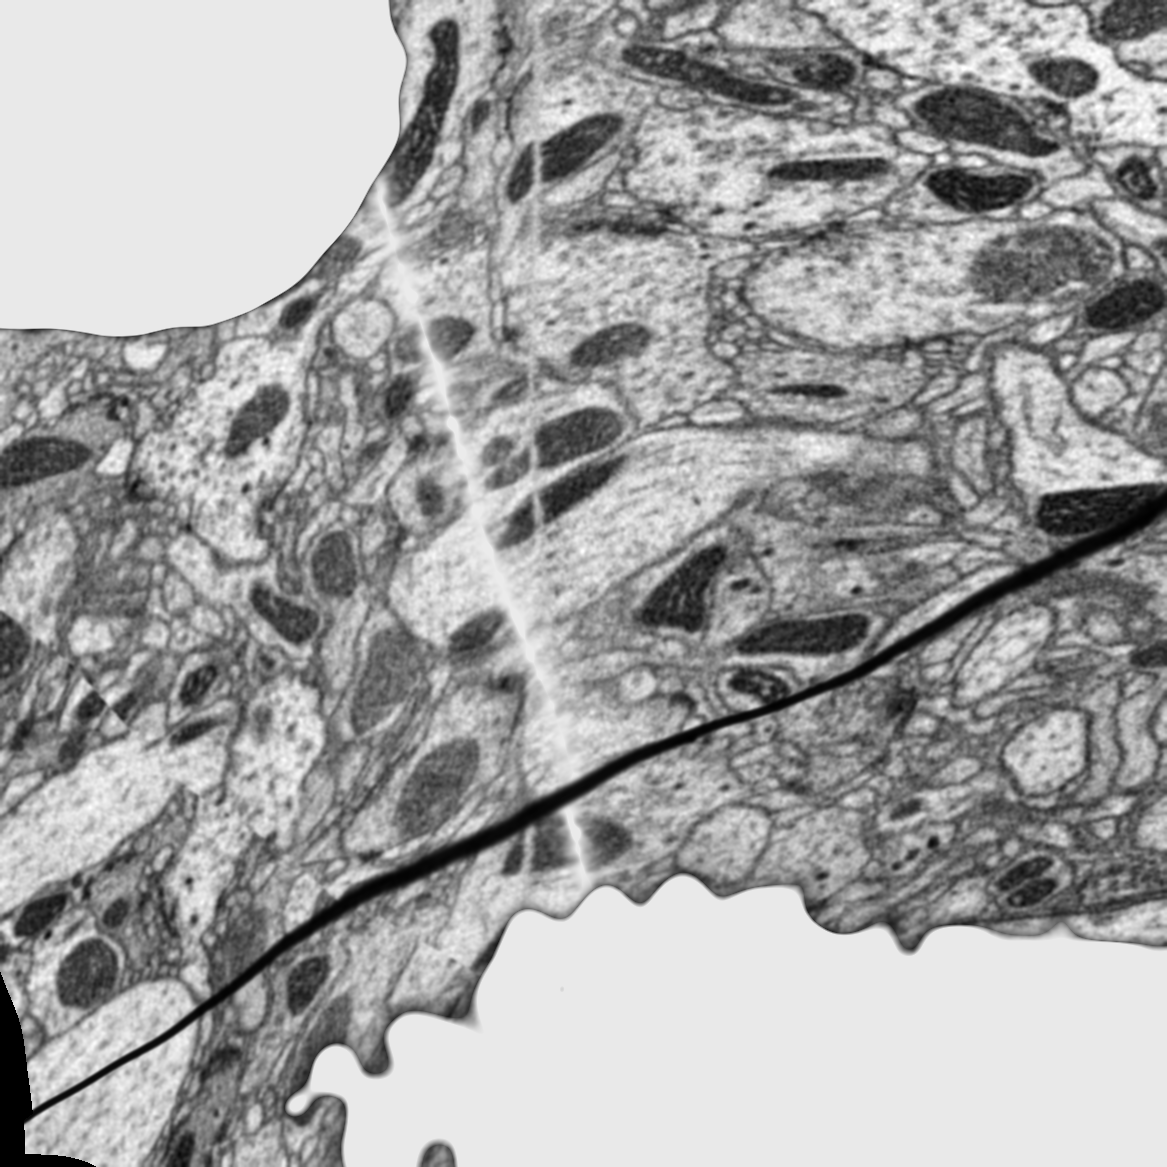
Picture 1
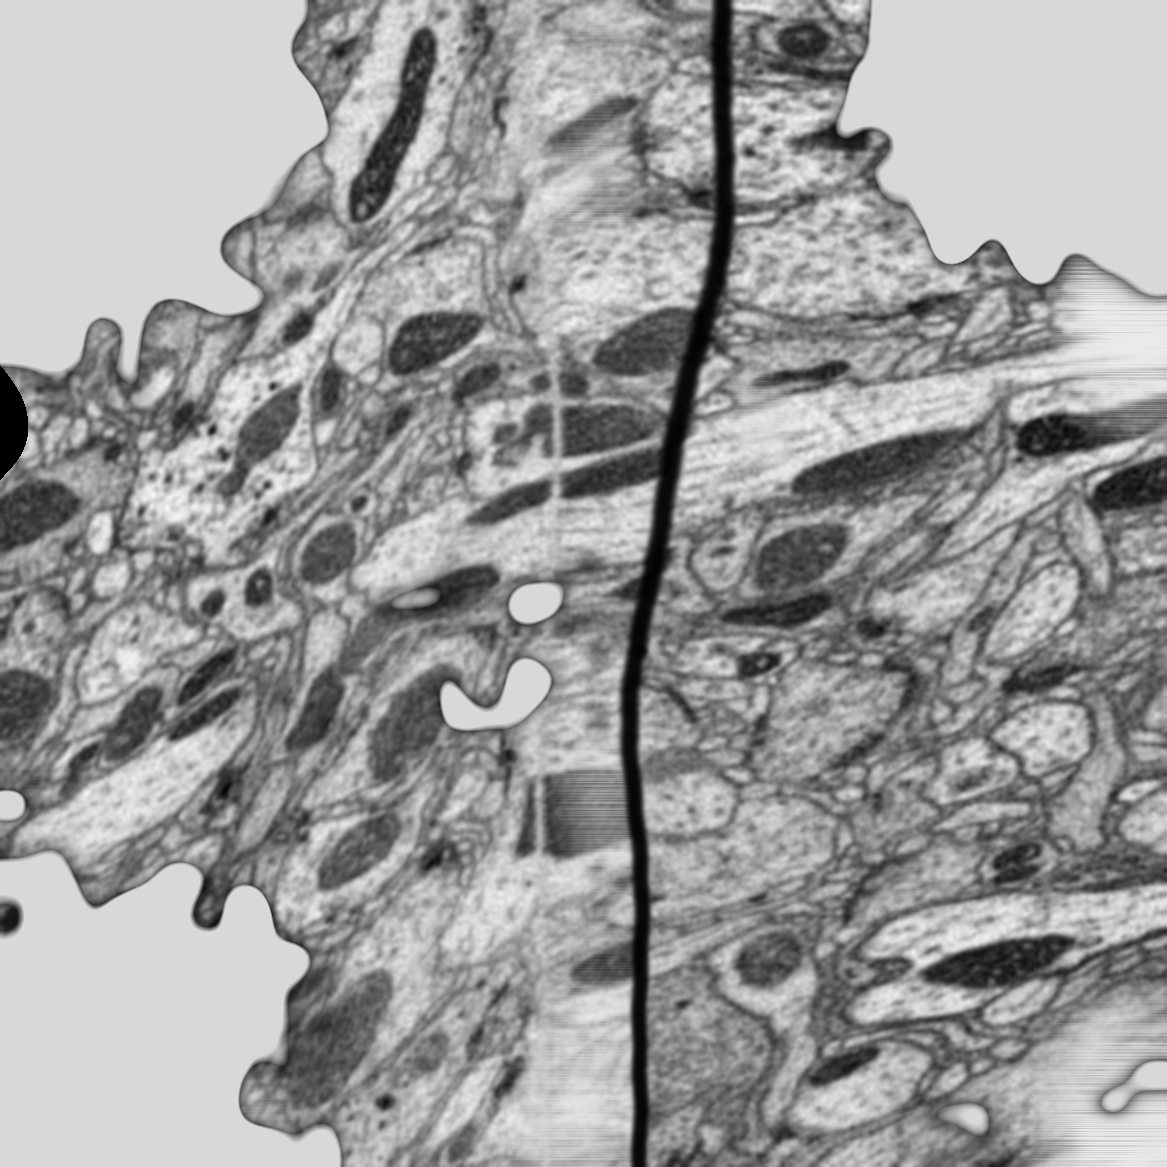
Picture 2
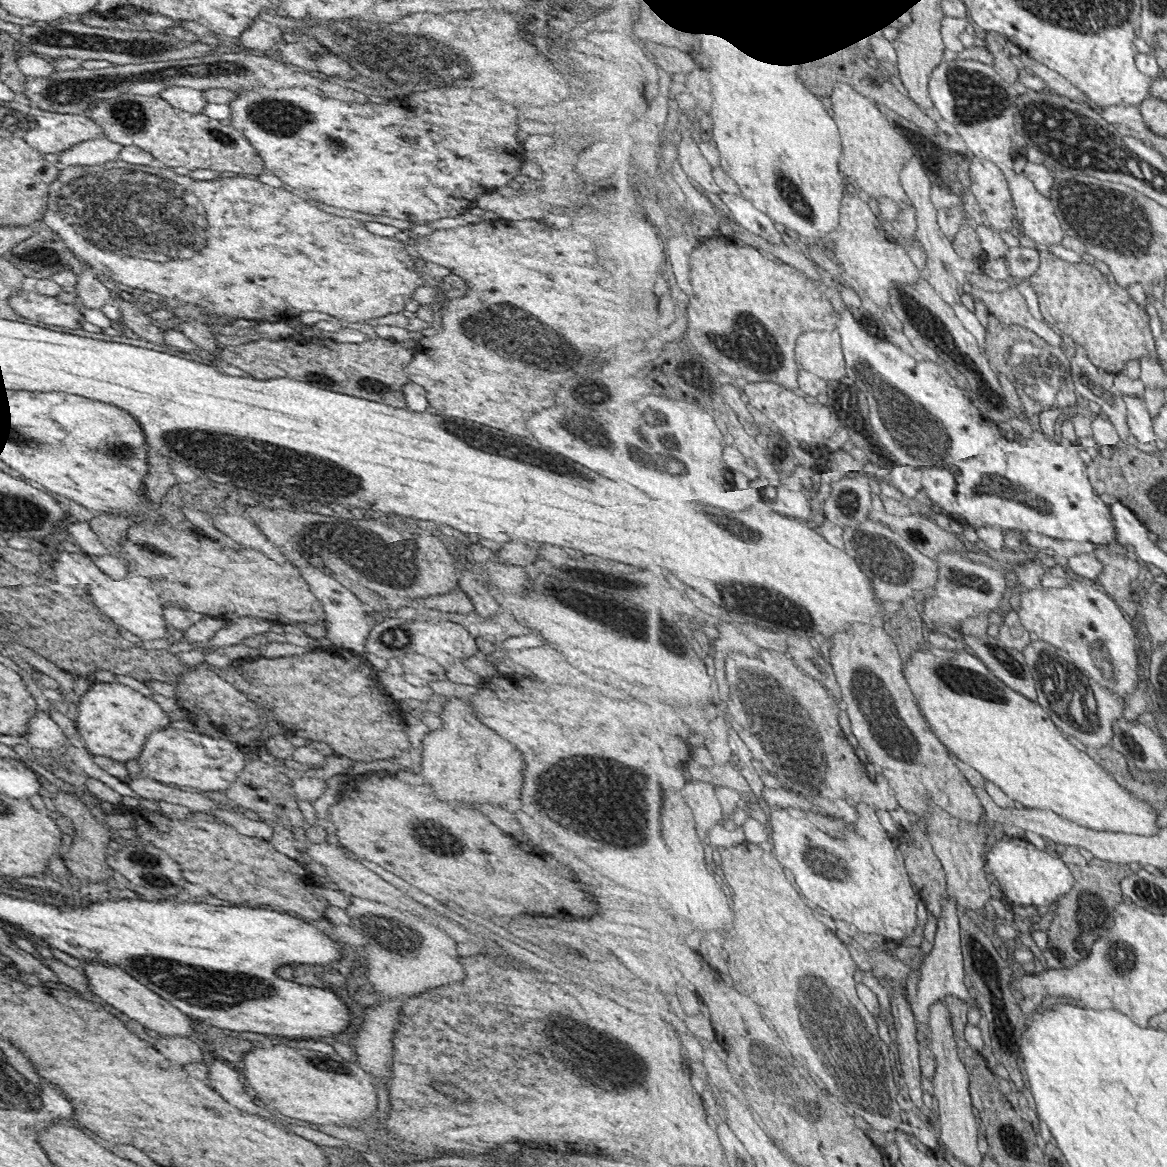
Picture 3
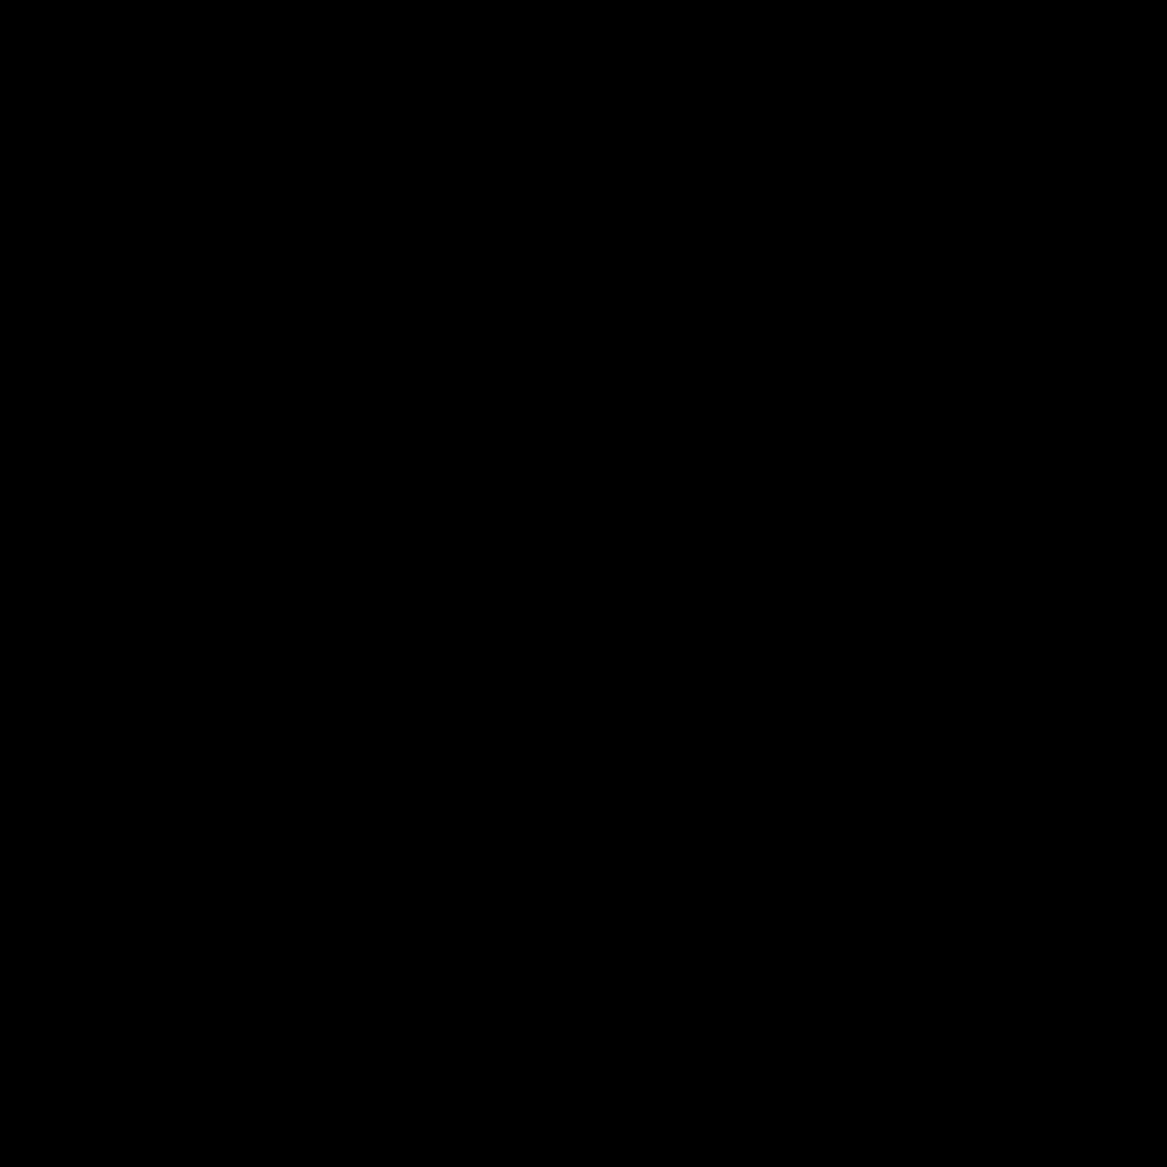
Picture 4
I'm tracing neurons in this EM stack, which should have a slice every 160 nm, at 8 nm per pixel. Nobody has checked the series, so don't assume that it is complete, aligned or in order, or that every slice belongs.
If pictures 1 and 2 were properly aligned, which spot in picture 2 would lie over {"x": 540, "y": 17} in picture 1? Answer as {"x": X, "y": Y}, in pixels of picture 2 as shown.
{"x": 536, "y": 3}

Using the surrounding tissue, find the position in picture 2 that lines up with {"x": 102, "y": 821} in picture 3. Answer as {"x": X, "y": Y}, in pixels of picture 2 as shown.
{"x": 1074, "y": 820}

